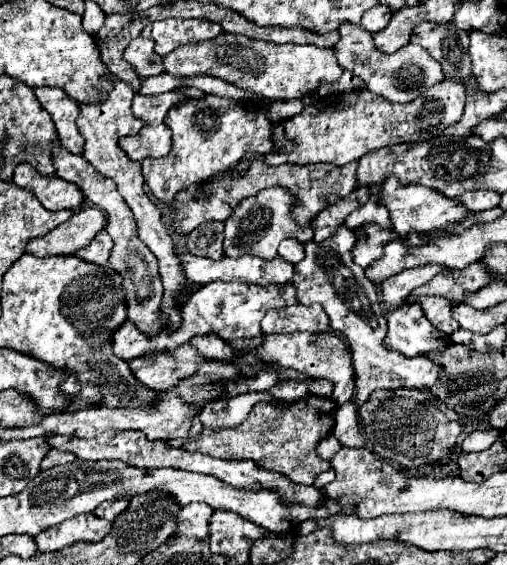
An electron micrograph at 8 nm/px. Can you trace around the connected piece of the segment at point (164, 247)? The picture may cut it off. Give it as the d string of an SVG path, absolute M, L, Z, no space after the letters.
M110 74L112 82L114 82L114 90L106 96L106 100L102 100L102 104L80 104L80 116L76 120L76 126L80 130L80 134L84 136L86 144L84 144L84 152L82 156L104 176L112 178L118 186L118 192L122 194L122 198L126 200L126 204L130 206L130 210L134 212L136 224L138 224L138 238L150 248L150 252L158 258L158 266L160 266L160 278L162 278L162 286L164 286L164 296L162 296L162 310L168 316L166 322L166 330L174 330L182 324L182 304L184 304L184 296L186 296L186 288L188 288L188 280L182 272L182 264L178 260L174 242L170 238L168 228L162 224L162 212L158 210L158 206L148 198L148 194L144 192L144 178L142 178L142 168L140 162L132 162L128 156L124 156L124 152L118 148L118 140L126 134L138 134L140 128L144 126L140 118L136 118L132 114L132 98L134 98L134 88L130 88L130 84L126 84L124 80L116 80Z

